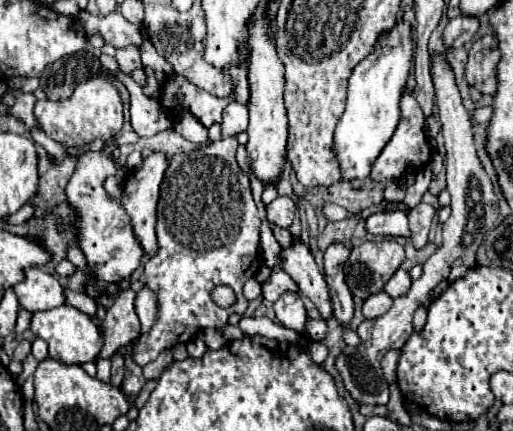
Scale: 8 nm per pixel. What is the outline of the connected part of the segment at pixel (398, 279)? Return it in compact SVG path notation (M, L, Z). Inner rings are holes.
M399 268L392 278L386 282L386 286L384 286L384 292L392 298L392 300L396 300L396 298L400 298L400 296L404 296L411 287L411 277L409 272L405 271L402 268Z

